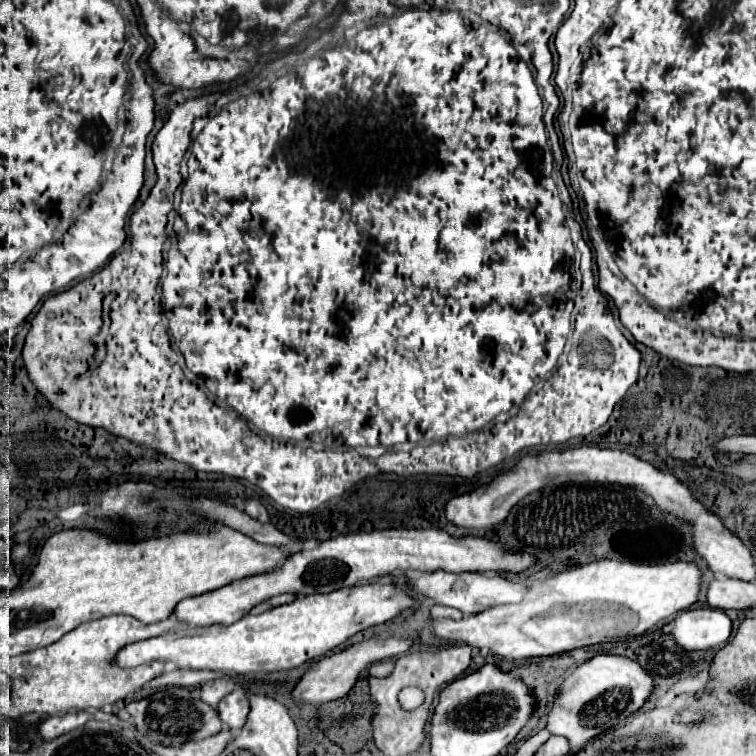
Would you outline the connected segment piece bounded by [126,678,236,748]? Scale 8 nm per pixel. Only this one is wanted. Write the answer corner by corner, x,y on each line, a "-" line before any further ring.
214,680
214,682
206,682
206,686
202,686
200,690
200,700
188,690
188,688
164,688
144,700
138,702
130,702
126,706
126,710
130,712
136,730
150,742
160,744
160,746
172,746
178,748
184,742
190,740
204,740
208,736
214,736
222,730
222,722
218,718
218,714
214,712
214,708
218,706
218,702
230,694
236,688
236,684
232,680

